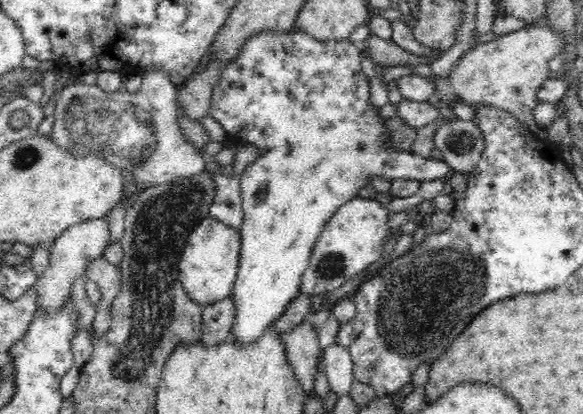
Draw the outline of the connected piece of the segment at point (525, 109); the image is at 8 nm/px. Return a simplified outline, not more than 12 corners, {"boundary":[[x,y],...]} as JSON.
{"boundary":[[528,25],[479,43],[430,102],[504,109],[535,121],[560,31]]}

